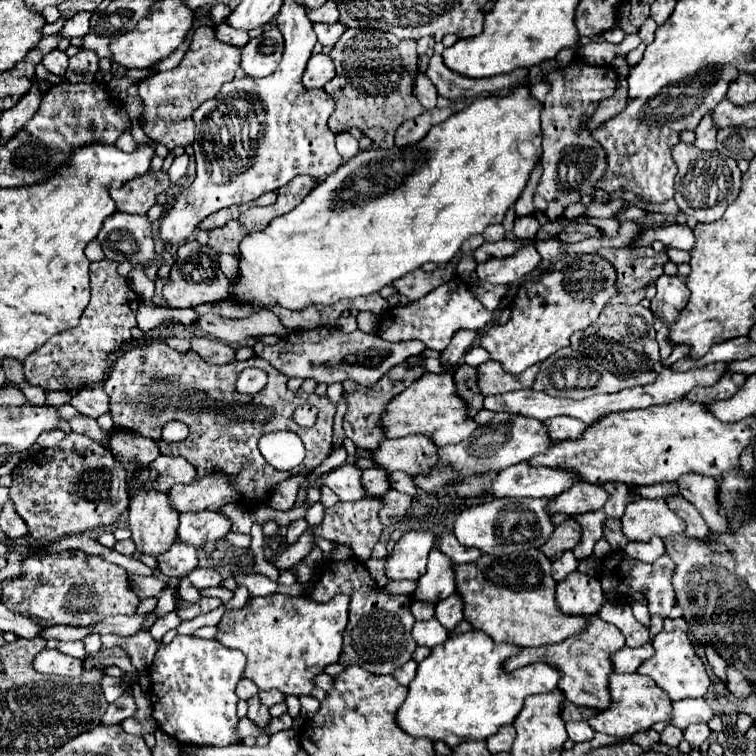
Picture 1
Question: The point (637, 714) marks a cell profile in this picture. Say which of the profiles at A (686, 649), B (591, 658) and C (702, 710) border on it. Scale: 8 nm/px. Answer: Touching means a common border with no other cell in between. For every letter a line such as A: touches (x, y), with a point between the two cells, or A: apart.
A: touches (656, 684)
B: touches (609, 692)
C: touches (671, 711)

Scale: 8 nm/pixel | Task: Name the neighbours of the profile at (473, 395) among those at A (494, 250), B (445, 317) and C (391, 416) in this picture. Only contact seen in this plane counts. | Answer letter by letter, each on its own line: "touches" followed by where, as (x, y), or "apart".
A: apart
B: apart
C: touches (461, 395)

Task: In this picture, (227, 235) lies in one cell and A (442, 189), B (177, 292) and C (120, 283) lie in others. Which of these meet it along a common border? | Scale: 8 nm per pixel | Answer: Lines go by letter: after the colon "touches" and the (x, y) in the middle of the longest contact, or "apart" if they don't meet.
A: touches (239, 250)
B: touches (213, 249)
C: apart

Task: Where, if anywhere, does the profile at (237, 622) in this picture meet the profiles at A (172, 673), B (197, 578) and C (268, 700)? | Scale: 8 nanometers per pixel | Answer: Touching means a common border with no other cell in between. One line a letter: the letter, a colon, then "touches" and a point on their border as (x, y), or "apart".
A: touches (236, 650)
B: apart
C: touches (272, 689)

